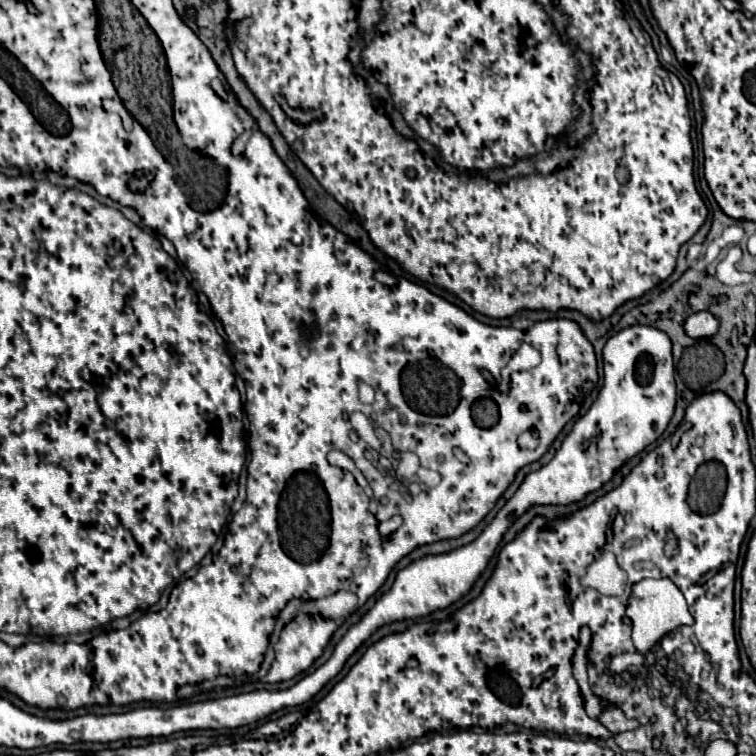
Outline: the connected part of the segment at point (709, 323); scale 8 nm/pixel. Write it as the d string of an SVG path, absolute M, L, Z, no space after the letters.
M695 312L685 320L684 329L693 339L703 338L709 340L717 334L719 322L711 312Z

